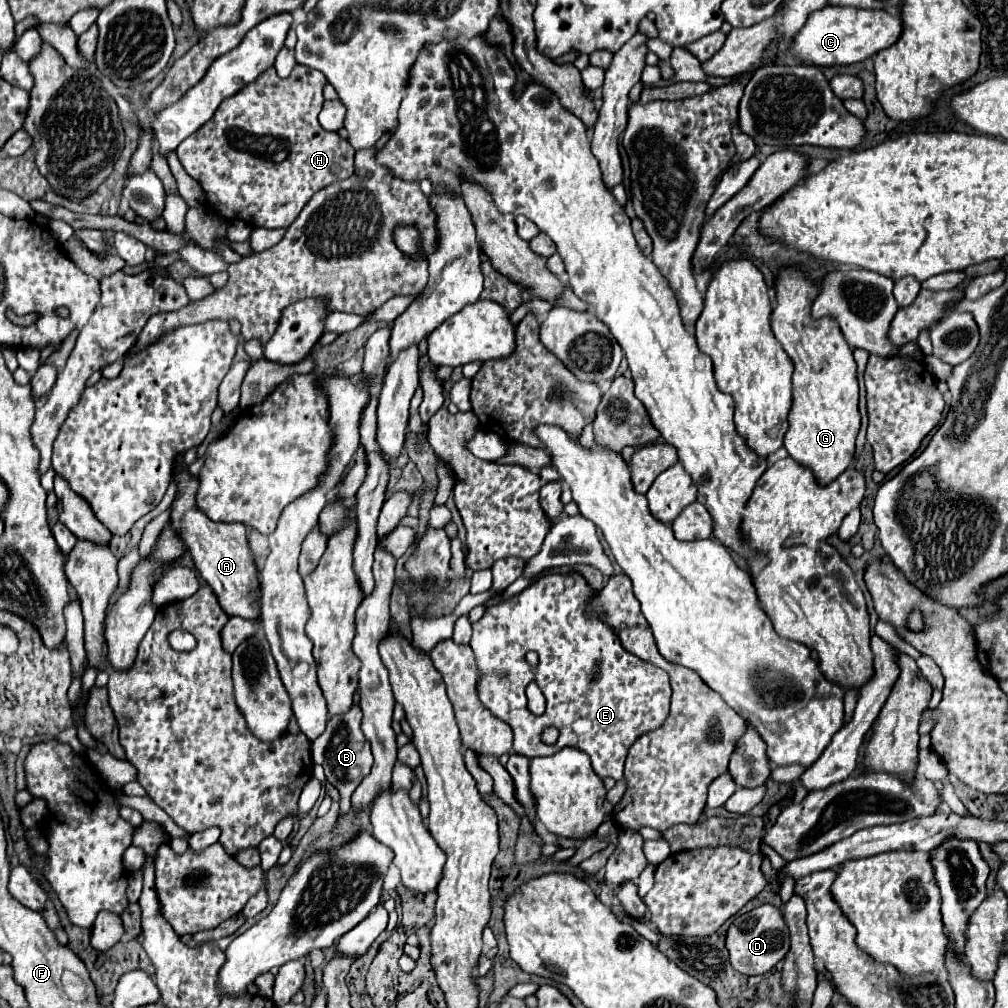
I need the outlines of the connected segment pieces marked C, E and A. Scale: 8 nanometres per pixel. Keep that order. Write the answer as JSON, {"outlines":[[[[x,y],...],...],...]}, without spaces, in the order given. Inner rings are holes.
{"outlines":[[[[824,6],[822,10],[816,10],[808,16],[802,30],[790,40],[788,52],[800,58],[802,62],[812,62],[816,66],[854,64],[894,44],[900,32],[902,32],[900,16],[892,16],[884,10]]],[[[550,570],[548,574],[540,576],[534,584],[520,592],[518,596],[506,600],[500,606],[486,608],[486,614],[472,624],[474,634],[470,646],[476,656],[478,666],[478,696],[480,702],[498,718],[506,720],[514,730],[514,752],[536,758],[536,756],[550,756],[562,750],[564,746],[576,746],[584,750],[592,758],[592,768],[600,778],[612,776],[614,780],[622,778],[624,760],[630,746],[648,730],[656,730],[664,724],[670,710],[670,678],[658,666],[644,662],[632,656],[620,640],[616,638],[612,626],[608,626],[602,618],[588,614],[588,604],[596,592],[588,584],[588,580],[576,572],[556,572]],[[536,650],[540,656],[538,668],[532,670],[526,662],[526,652]],[[530,680],[536,680],[540,690],[546,696],[546,712],[542,716],[534,716],[528,710],[526,686]],[[558,728],[560,736],[556,744],[542,744],[542,730]]],[[[182,454],[174,460],[174,482],[176,482],[176,498],[170,506],[170,524],[178,530],[178,536],[188,546],[196,570],[200,572],[202,580],[212,586],[218,604],[228,616],[242,616],[242,618],[258,618],[258,610],[254,608],[256,600],[256,586],[258,586],[258,568],[254,564],[246,526],[240,522],[212,522],[208,516],[196,506],[196,492],[198,492],[198,476],[192,476],[190,470],[184,466]]]]}

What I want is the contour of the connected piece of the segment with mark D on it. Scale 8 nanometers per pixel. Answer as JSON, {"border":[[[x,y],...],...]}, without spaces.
{"border":[[[764,904],[746,914],[734,918],[726,934],[726,948],[730,952],[732,968],[736,968],[744,976],[758,976],[766,974],[772,966],[776,966],[788,952],[788,926],[778,908]]]}

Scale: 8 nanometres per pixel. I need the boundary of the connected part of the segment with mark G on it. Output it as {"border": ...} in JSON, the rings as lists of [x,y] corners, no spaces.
{"border":[[[784,270],[778,276],[778,286],[776,286],[778,306],[772,312],[772,330],[776,340],[782,344],[782,348],[794,362],[794,400],[792,400],[792,410],[788,414],[790,428],[784,438],[784,448],[798,464],[810,468],[818,484],[824,486],[836,480],[854,460],[854,440],[860,428],[860,412],[858,412],[856,362],[852,350],[832,318],[820,318],[820,320],[810,318],[810,304],[814,296],[816,296],[816,286],[808,282],[802,272]]]}

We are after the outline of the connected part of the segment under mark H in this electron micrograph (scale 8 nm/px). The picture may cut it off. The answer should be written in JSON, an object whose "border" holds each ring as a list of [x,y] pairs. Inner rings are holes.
{"border":[[[300,64],[288,78],[280,78],[274,68],[268,68],[252,84],[224,100],[216,114],[176,148],[184,170],[202,184],[208,204],[224,220],[240,218],[250,226],[288,228],[318,190],[354,174],[354,148],[336,132],[326,132],[318,122],[324,84],[324,74]]]}

